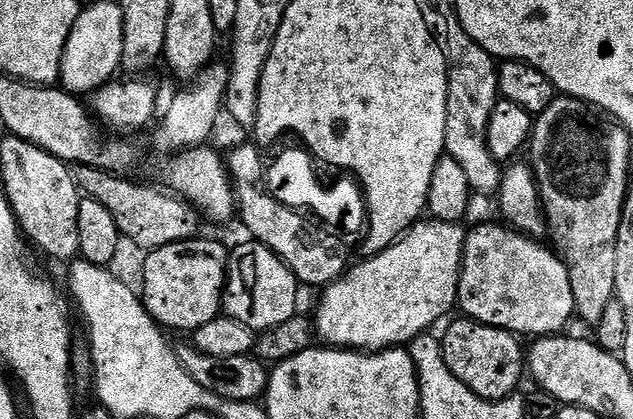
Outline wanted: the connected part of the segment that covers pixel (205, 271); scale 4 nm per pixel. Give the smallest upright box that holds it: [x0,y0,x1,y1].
[142,239,229,331]

